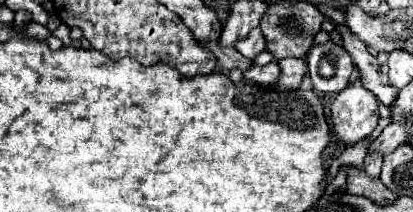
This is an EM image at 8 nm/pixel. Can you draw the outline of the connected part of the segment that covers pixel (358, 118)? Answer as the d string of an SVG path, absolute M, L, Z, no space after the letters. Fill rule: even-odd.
M362 81L348 85L332 103L332 121L336 137L342 143L356 143L370 135L378 125L378 99Z

